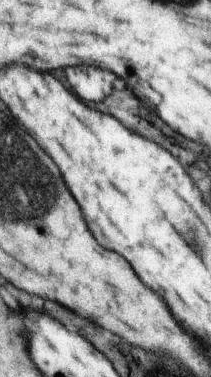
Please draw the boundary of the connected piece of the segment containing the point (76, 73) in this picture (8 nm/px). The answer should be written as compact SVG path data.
M77 66L77 68L65 68L65 78L73 92L81 96L85 102L99 102L103 100L113 86L115 74L109 70L101 70L95 66Z

